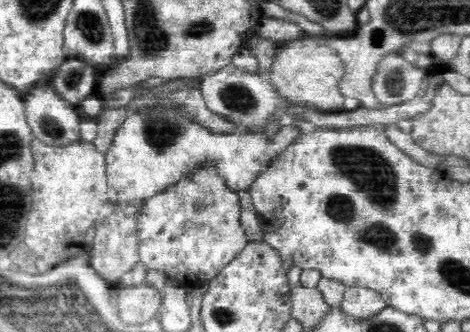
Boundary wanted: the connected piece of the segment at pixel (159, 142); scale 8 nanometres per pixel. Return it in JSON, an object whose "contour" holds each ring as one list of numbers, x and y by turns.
{"contour":[[152,112,152,114,129,114,128,120,120,128,112,148,105,154,106,172,107,172,107,195,108,196,128,196,128,200,146,200,161,191,167,184,177,181,188,169,195,167,206,157,212,157,218,161,220,175,224,175,228,187,233,191,250,191,256,180,268,172,276,162,280,162,284,150,290,144,296,142,298,138,293,128,284,128,274,134,273,138,266,134,248,134,244,136,238,132,224,136,214,136,207,130,203,130,183,118,181,112]]}

